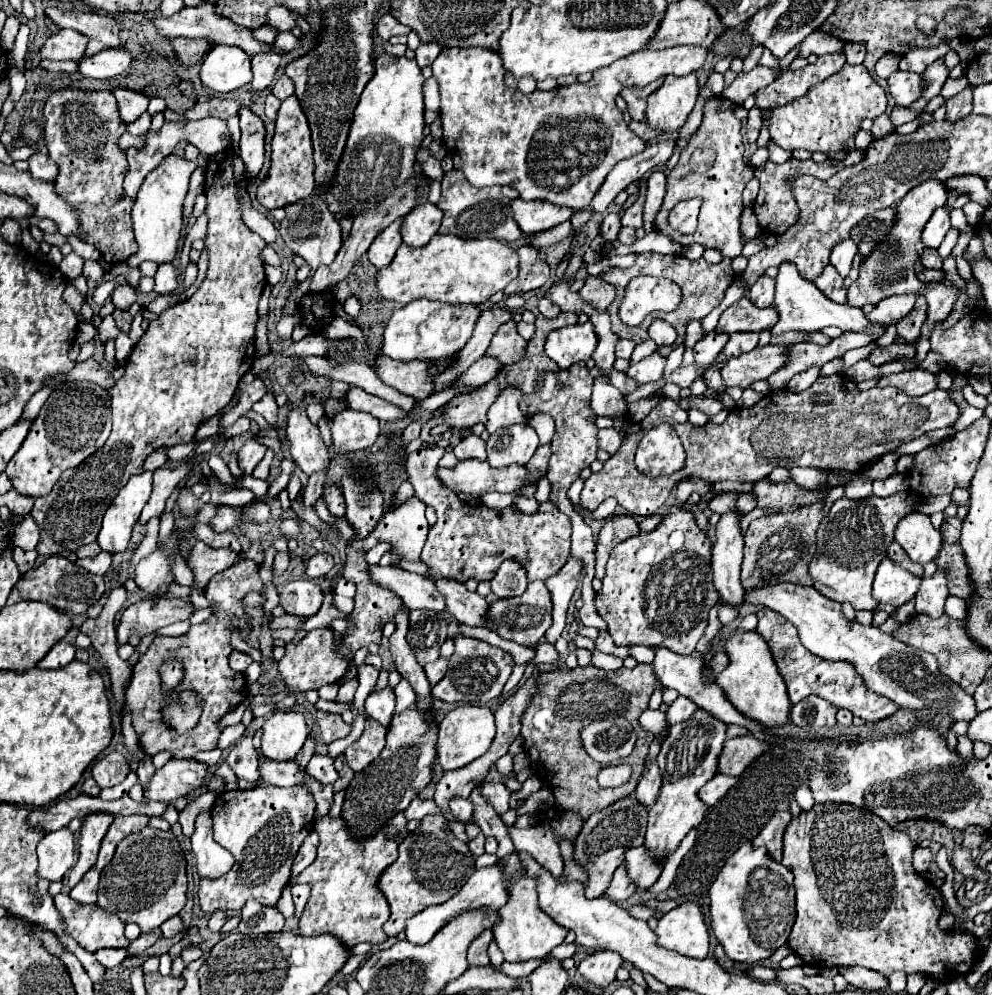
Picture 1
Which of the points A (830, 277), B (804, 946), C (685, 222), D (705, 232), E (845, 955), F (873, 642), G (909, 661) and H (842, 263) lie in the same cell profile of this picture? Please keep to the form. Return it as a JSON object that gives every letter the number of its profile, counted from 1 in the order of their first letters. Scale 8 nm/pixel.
{"A":1,"B":2,"C":3,"D":4,"E":2,"F":5,"G":5,"H":6}

